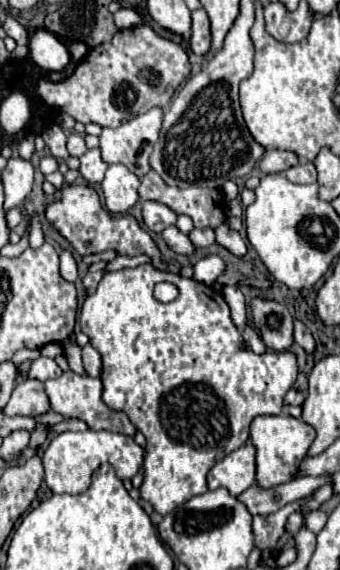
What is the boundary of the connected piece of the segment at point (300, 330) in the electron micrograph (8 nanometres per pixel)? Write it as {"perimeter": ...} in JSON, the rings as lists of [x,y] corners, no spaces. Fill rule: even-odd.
{"perimeter":[[[295,320],[295,342],[297,342],[307,354],[313,354],[315,348],[317,348],[311,330],[309,330],[303,322],[299,322],[299,320]]]}

